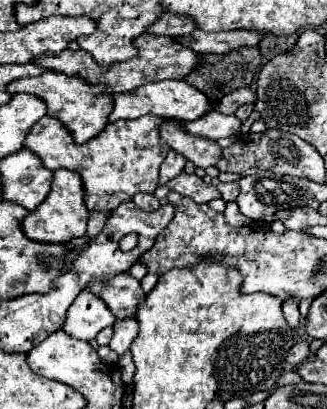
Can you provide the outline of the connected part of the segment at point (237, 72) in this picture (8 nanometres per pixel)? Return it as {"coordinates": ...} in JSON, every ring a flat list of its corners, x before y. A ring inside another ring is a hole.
{"coordinates":[[243,46,243,48,233,50,229,54,201,54,199,62,191,70,191,74,187,74,187,78,183,78,183,80,187,84,195,86,199,92,203,92,213,104,217,104,223,98,223,94,251,86,259,64,261,64,259,46]]}

